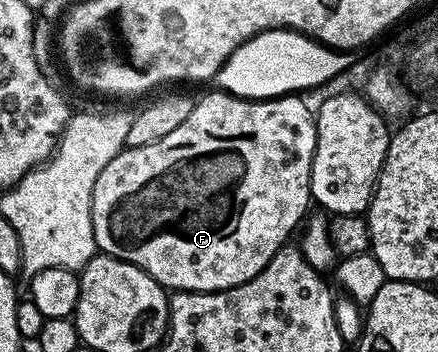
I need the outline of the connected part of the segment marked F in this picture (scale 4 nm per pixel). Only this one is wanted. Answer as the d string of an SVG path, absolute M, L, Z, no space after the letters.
M224 91L209 93L202 101L198 100L193 106L191 115L171 131L171 135L163 135L155 143L147 143L143 147L128 147L121 150L99 171L99 179L95 179L95 191L91 199L91 219L93 220L93 234L98 250L102 254L118 257L143 271L165 286L169 291L184 291L186 293L215 293L219 289L230 289L236 285L247 283L281 250L282 245L290 240L289 232L300 226L310 212L311 167L317 146L317 122L312 108L308 109L300 96L286 95L270 97L269 100L249 100L247 97L234 96Z

